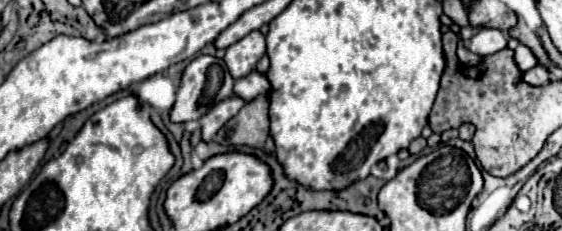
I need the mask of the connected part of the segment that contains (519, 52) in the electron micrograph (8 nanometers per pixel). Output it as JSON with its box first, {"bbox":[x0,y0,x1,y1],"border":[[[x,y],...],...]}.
{"bbox":[507,39,537,71],"border":[[[509,39],[507,47],[511,47],[511,49],[515,51],[515,63],[517,63],[517,67],[519,67],[519,69],[529,71],[531,67],[535,67],[535,65],[537,65],[537,57],[535,57],[535,53],[533,53],[527,45],[519,43],[517,39]]]}

